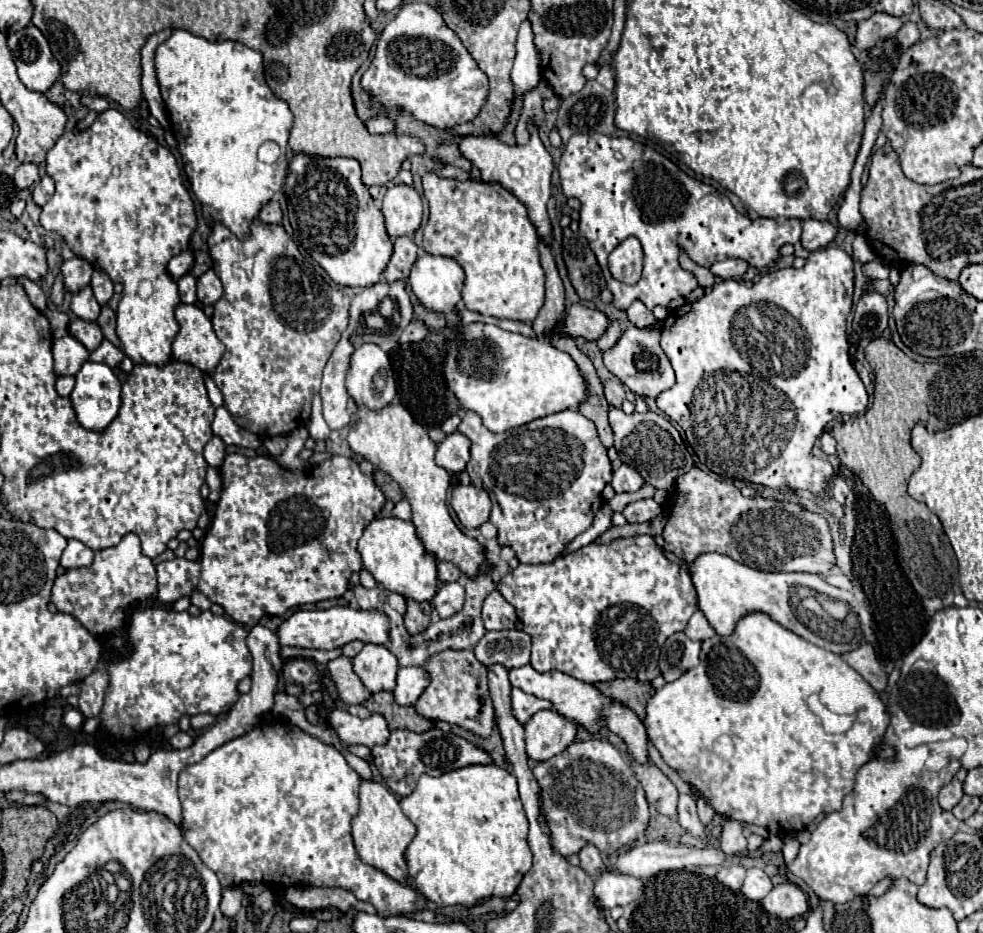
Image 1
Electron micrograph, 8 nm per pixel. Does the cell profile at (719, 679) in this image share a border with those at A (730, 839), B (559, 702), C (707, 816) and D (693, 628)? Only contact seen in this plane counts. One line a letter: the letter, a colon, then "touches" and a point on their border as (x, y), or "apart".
A: touches (735, 819)
B: touches (645, 729)
C: touches (708, 801)
D: touches (708, 637)

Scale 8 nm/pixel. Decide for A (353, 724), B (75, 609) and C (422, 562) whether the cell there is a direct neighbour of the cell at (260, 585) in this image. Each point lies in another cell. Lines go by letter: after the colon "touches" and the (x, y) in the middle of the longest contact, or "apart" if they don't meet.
A: apart
B: touches (156, 583)
C: touches (359, 539)

